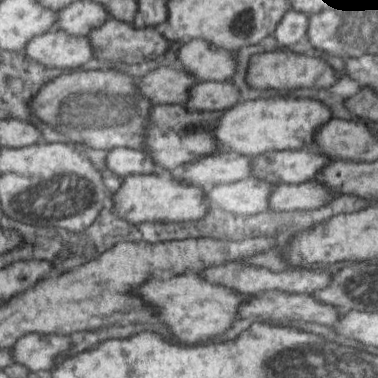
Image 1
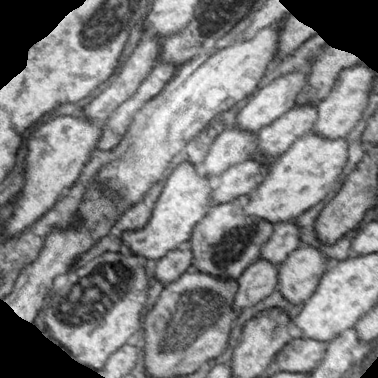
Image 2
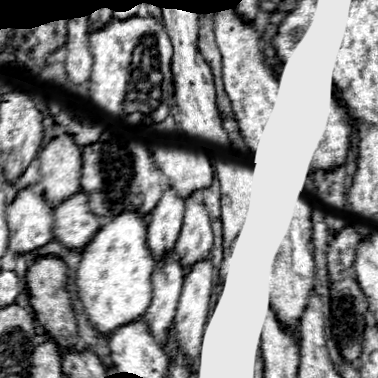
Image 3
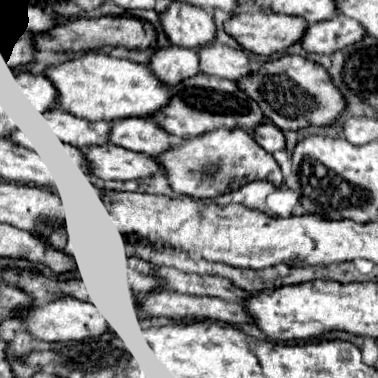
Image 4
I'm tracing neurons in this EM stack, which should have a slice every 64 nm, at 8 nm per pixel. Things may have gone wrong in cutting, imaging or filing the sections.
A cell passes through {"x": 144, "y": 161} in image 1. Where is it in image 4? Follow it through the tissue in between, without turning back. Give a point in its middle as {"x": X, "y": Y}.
{"x": 270, "y": 137}

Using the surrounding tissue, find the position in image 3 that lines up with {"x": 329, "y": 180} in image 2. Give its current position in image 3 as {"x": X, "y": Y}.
{"x": 88, "y": 285}

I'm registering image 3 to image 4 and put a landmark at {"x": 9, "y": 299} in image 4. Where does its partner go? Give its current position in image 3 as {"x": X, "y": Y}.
{"x": 372, "y": 316}

